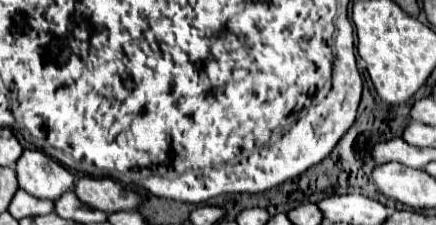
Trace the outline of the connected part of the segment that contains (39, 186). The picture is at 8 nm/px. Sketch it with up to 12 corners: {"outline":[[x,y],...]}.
{"outline":[[38,149],[16,161],[18,187],[58,199],[74,175]]}

